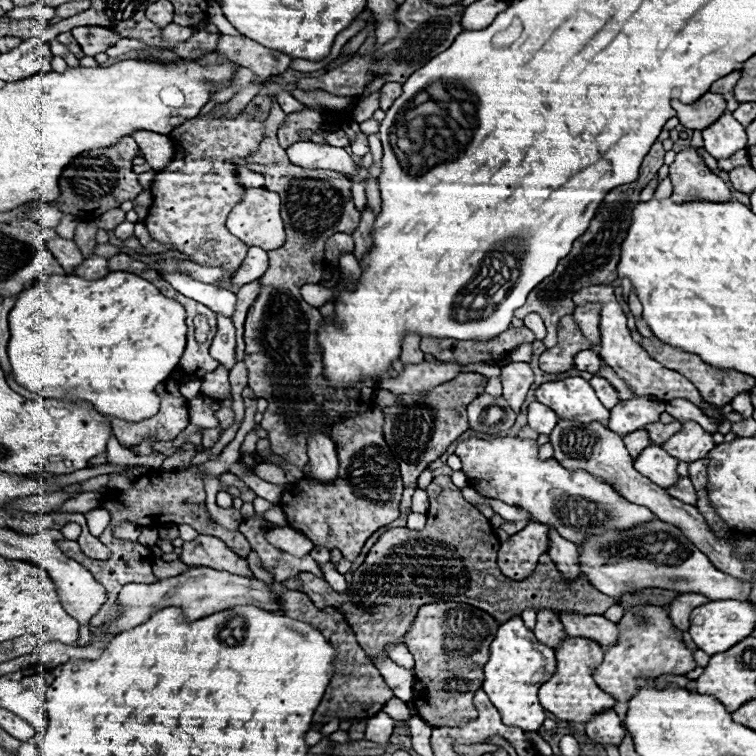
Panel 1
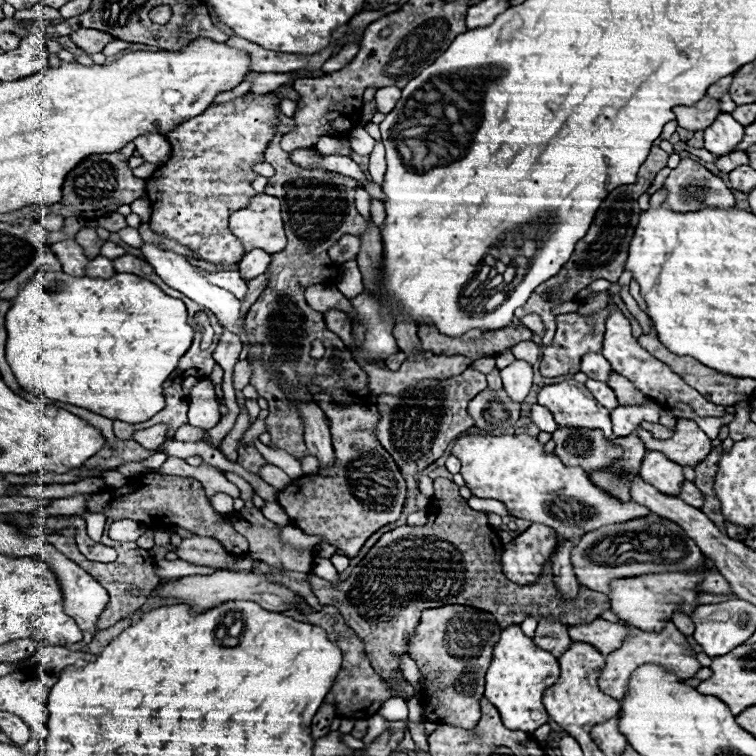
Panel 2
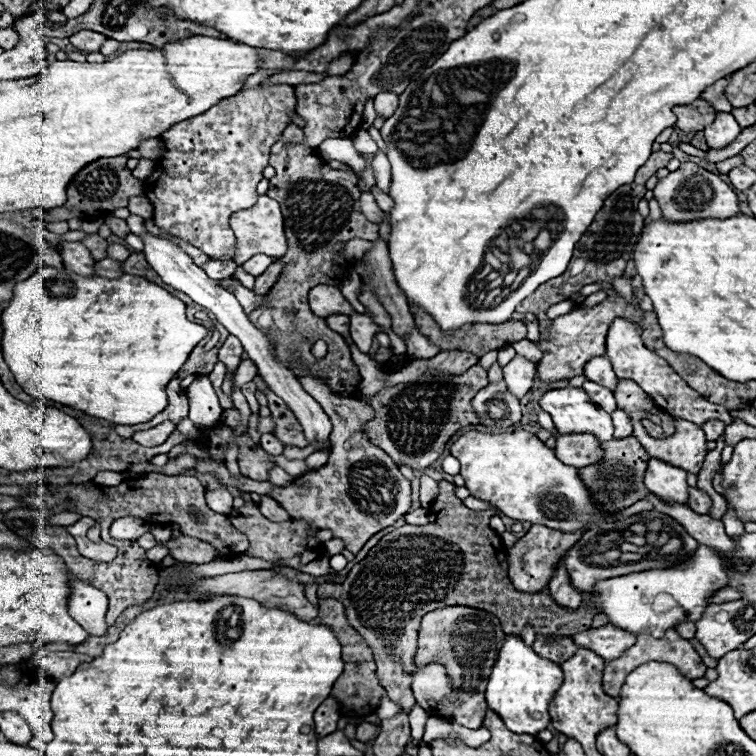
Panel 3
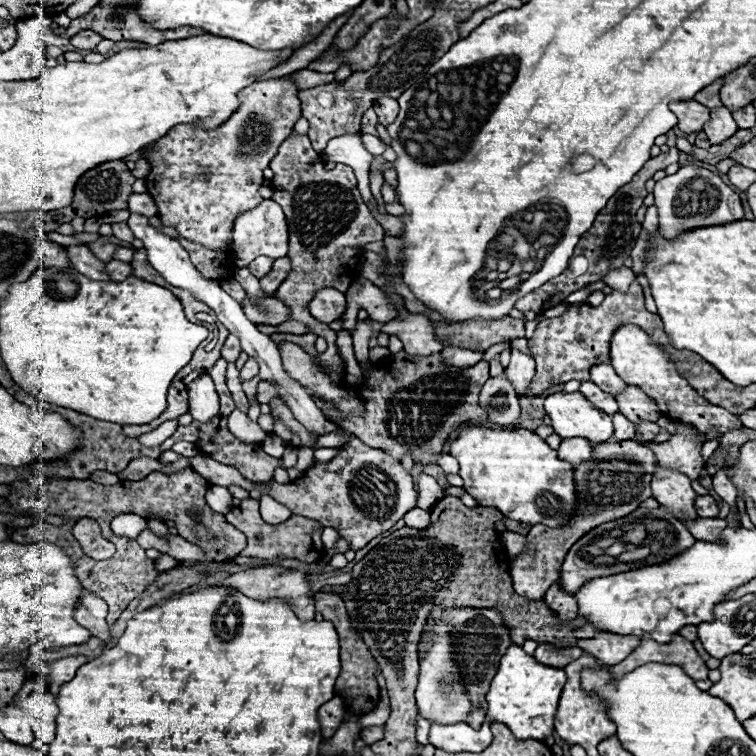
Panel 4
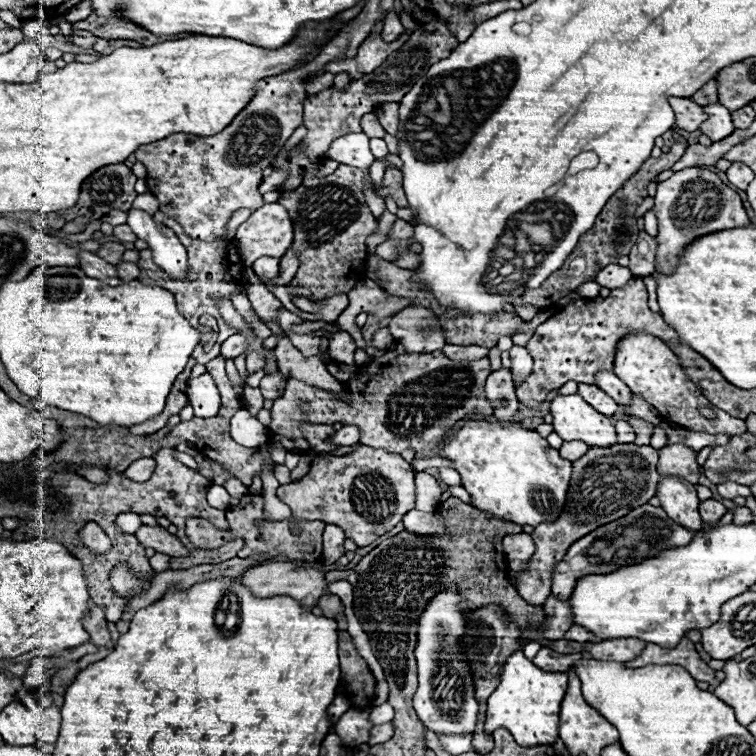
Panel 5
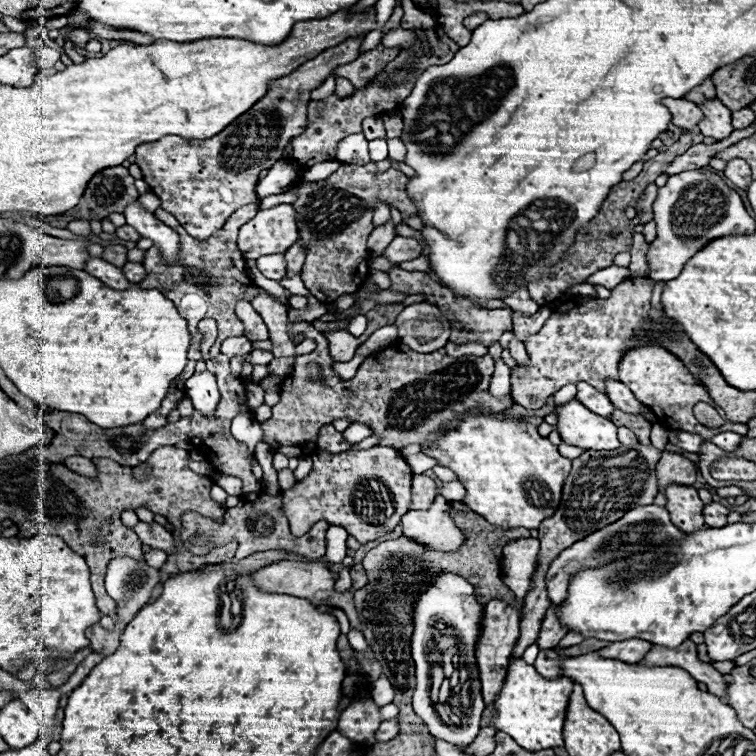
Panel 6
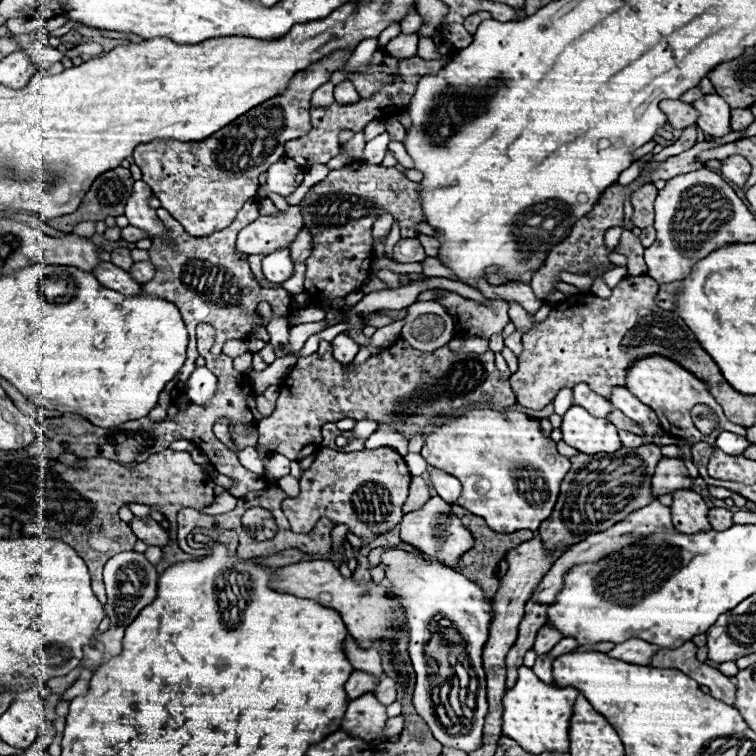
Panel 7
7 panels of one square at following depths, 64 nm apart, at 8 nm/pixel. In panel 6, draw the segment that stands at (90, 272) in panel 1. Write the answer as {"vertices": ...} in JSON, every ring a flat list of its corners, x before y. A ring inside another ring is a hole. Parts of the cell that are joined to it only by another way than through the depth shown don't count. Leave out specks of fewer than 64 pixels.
{"vertices":[[126,262,126,266,122,266,122,272,126,276,126,280,134,282,142,282,146,278,146,270,140,262]]}

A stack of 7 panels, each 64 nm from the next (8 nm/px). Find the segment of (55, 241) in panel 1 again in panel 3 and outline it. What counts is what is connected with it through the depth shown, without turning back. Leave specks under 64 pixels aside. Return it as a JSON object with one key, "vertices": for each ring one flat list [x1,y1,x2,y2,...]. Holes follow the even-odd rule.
{"vertices":[[60,242,56,244,56,250,60,252,64,268,68,272,82,274,82,276,94,276,94,270,92,270,94,258,86,250,86,246,82,246,80,242]]}

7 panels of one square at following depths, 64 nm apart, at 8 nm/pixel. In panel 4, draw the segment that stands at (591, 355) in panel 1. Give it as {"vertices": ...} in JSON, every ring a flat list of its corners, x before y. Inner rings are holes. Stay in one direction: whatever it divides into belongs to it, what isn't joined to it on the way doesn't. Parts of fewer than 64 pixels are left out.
{"vertices":[[600,362,600,364,594,364,590,368,590,380,594,384,598,384,604,392,610,392,612,396,620,394,626,386,626,382,614,372,614,368,608,364,608,362]]}

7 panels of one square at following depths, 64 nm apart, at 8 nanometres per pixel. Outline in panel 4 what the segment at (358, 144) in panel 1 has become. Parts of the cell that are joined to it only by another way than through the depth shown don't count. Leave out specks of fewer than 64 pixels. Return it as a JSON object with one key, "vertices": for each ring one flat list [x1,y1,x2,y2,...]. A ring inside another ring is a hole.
{"vertices":[[362,134,362,144,374,156,380,156,384,152,384,144,376,136,372,136,372,134]]}

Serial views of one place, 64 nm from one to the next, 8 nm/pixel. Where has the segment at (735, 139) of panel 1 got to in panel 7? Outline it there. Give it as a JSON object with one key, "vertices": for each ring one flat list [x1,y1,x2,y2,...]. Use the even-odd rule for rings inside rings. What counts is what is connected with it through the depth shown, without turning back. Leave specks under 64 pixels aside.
{"vertices":[[710,94,710,96,704,96,702,100,696,100,694,108,700,112,696,126,704,134,720,138,720,136,726,136,732,132,730,106,718,94]]}

